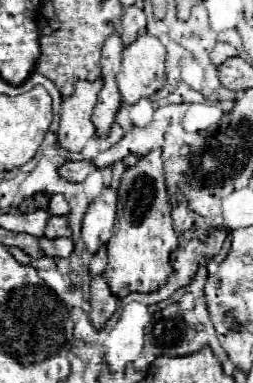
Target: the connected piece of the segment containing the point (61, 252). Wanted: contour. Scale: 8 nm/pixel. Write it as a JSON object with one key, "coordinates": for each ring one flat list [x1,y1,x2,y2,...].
{"coordinates":[[41,237,39,245,47,257,69,257,73,251,73,241,69,237,59,237,59,239]]}

